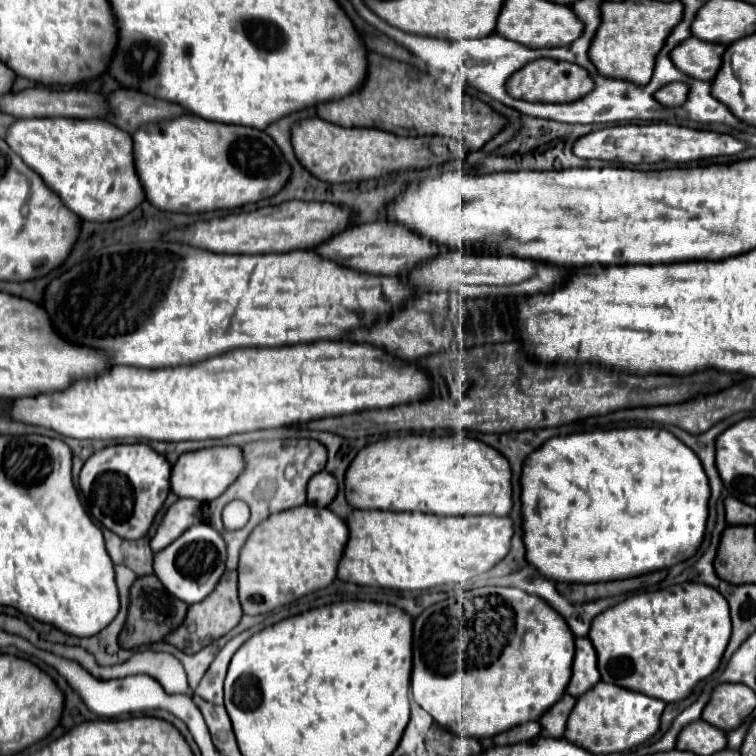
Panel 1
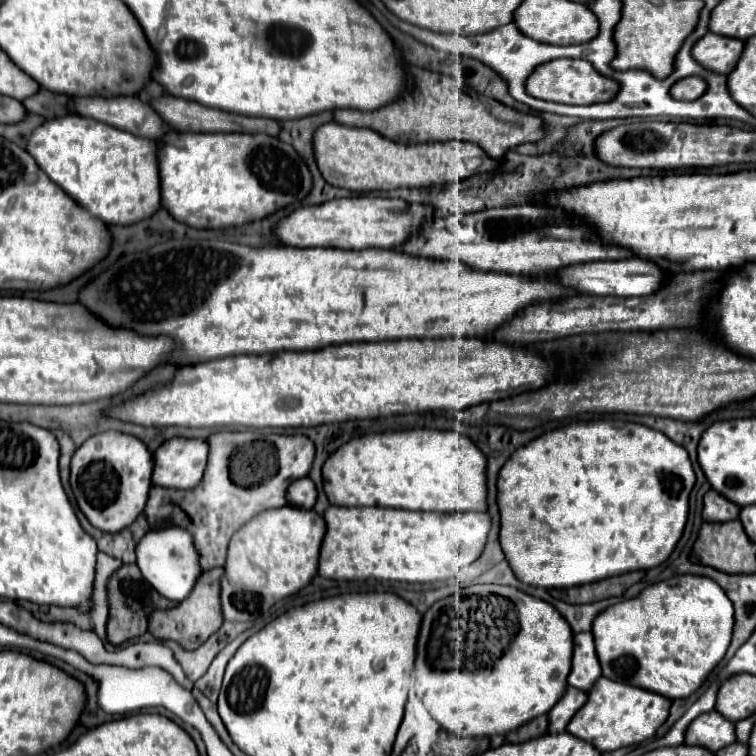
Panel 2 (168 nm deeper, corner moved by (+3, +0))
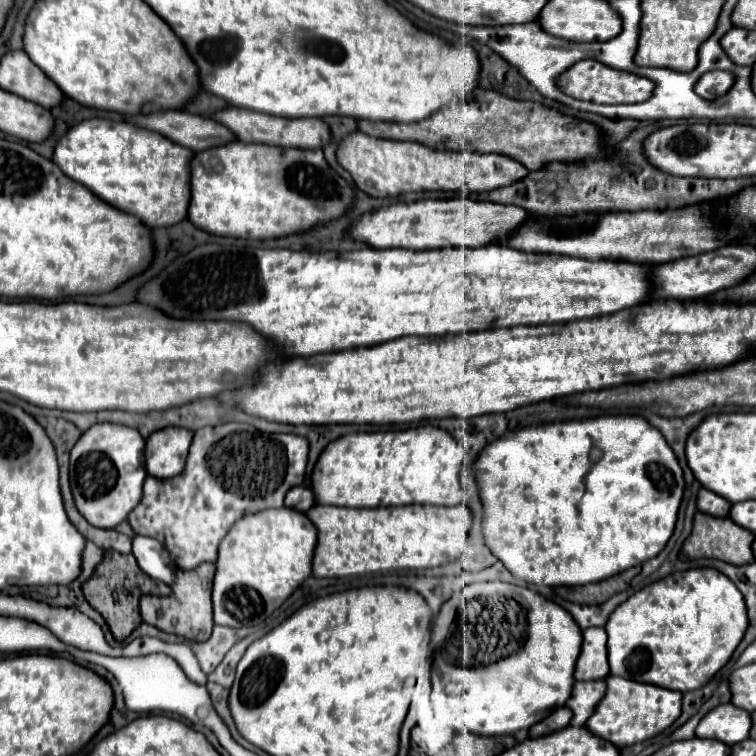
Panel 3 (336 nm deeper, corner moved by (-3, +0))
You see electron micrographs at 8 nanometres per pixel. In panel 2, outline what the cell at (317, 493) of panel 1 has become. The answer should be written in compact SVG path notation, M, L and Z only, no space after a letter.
M306 476L302 480L294 480L286 492L286 500L290 506L298 506L298 508L306 508L310 510L316 502L316 488L314 482Z

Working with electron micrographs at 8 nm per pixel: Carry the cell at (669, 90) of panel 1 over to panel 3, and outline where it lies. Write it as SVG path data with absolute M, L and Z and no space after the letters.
M712 70L712 72L706 72L704 76L700 76L694 92L708 100L708 98L716 98L716 96L726 94L732 84L734 84L734 76L730 72Z

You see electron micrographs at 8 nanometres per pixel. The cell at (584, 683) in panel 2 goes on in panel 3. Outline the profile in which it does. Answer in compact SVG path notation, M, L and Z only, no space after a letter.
M604 628L584 630L582 652L576 662L576 680L604 680L608 678L608 658L606 658L606 632Z

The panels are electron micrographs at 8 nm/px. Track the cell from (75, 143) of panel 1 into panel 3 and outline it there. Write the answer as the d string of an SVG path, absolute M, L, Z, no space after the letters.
M106 118L82 120L58 138L54 164L74 182L86 186L106 204L136 216L148 228L172 226L186 218L190 202L190 158L194 154L156 132Z

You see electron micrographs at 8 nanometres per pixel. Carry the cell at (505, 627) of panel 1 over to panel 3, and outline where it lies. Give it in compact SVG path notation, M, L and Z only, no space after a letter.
M480 582L480 584L470 584L456 592L448 602L442 604L434 628L432 628L432 706L438 716L448 720L448 724L458 730L458 732L472 732L480 736L502 736L502 734L512 734L518 730L526 730L532 724L544 720L548 712L560 708L566 704L572 686L574 686L574 666L580 654L582 646L582 630L580 626L572 620L570 612L566 612L562 606L546 600L540 596L536 590L526 588L526 586L516 586L508 582Z

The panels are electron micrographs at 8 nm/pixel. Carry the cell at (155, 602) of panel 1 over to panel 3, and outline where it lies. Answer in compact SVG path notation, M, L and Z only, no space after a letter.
M112 550L106 552L102 564L96 568L94 576L84 584L82 590L84 590L84 596L90 602L90 606L102 614L102 618L106 620L108 628L112 630L112 634L118 642L124 642L142 622L140 610L138 610L140 596L144 596L144 594L170 596L170 588L164 584L156 584L156 580L152 580L148 574L144 574L132 554L120 554L120 552L112 552Z

